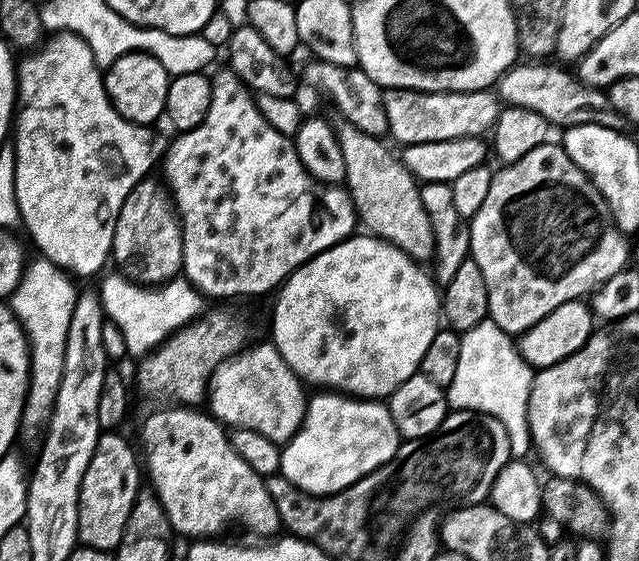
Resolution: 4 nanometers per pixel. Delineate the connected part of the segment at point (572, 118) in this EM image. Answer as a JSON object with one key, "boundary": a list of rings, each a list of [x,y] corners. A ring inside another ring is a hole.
{"boundary":[[[518,61],[505,71],[496,84],[496,95],[507,107],[532,109],[540,113],[551,125],[558,129],[591,123],[615,129],[623,126],[622,116],[612,109],[605,90],[588,87],[562,67],[553,67],[550,61]]]}

